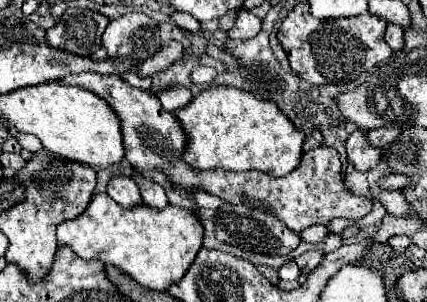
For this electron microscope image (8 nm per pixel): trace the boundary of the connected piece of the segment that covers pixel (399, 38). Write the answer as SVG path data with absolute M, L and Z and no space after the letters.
M388 25L388 29L386 29L386 43L394 51L404 49L404 29L398 27L398 25Z

